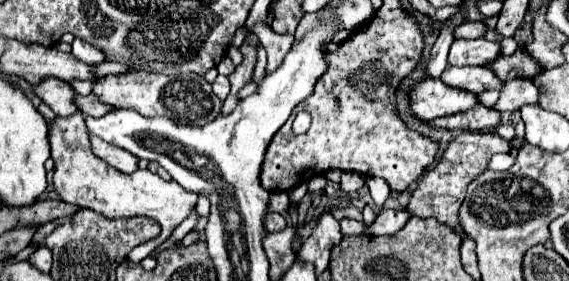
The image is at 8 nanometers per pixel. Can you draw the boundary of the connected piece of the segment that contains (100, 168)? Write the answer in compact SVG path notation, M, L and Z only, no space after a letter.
M75 113L71 117L57 117L49 127L49 143L51 157L55 161L53 187L63 201L79 205L83 209L93 209L109 219L145 216L155 219L161 225L159 237L135 247L129 253L128 259L134 263L140 263L163 241L167 241L173 229L181 221L185 221L197 205L199 195L183 189L177 181L163 181L157 173L151 173L149 169L139 169L131 175L123 175L111 165L107 165L103 159L95 157L95 153L91 151L83 113Z

